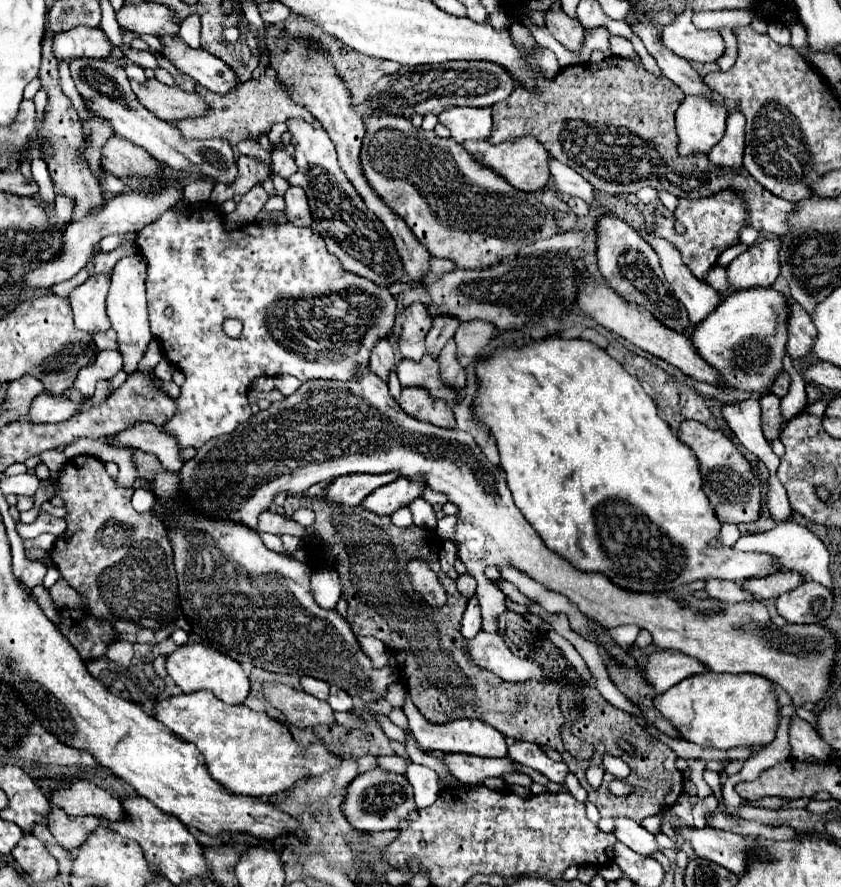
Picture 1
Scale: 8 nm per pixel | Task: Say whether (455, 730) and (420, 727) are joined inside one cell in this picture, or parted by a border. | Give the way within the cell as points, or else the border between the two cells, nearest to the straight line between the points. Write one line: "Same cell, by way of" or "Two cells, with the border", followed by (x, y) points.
Same cell, by way of (438, 730)

